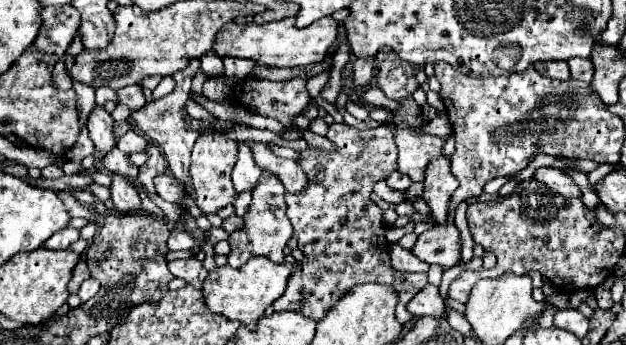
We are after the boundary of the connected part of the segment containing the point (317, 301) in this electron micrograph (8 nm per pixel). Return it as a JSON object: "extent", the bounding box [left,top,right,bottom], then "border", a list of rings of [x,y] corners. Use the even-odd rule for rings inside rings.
{"extent":[274,123,426,325],"border":[[[332,123],[330,131],[326,135],[334,143],[334,151],[324,153],[320,149],[308,147],[302,151],[300,167],[308,175],[310,185],[300,191],[300,193],[286,193],[286,215],[294,227],[294,237],[298,241],[298,247],[304,251],[304,259],[294,271],[294,275],[288,281],[288,287],[278,301],[274,301],[274,311],[296,311],[302,313],[310,319],[320,321],[326,311],[354,285],[358,283],[384,283],[396,289],[400,301],[398,301],[398,321],[404,325],[412,319],[412,315],[406,309],[406,303],[422,289],[426,287],[426,273],[402,273],[396,271],[390,263],[390,255],[386,247],[380,243],[386,243],[386,225],[384,225],[384,211],[370,199],[372,187],[376,181],[386,179],[392,171],[396,171],[396,145],[394,145],[394,135],[392,129],[386,125],[380,125],[378,129],[366,129],[358,131],[346,123]]]}

